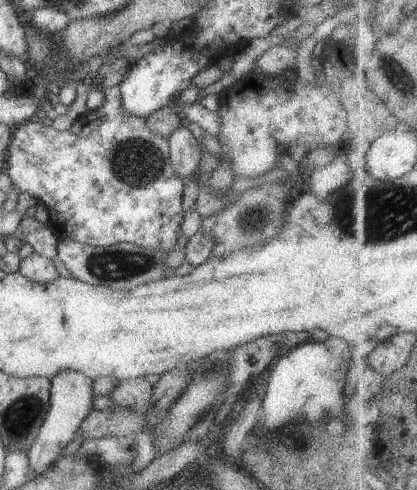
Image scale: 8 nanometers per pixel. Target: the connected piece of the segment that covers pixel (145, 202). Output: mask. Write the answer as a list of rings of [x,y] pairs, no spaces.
[[[113,84],[103,90],[106,98],[105,103],[96,110],[86,110],[73,122],[72,126],[65,131],[58,131],[51,126],[45,126],[40,119],[30,119],[23,121],[19,126],[12,129],[11,144],[7,147],[4,159],[8,167],[7,176],[12,182],[12,186],[18,192],[27,192],[37,201],[44,204],[48,212],[49,225],[57,235],[67,236],[71,240],[80,242],[82,245],[92,247],[108,247],[117,243],[131,243],[144,249],[162,251],[168,253],[175,250],[175,240],[180,236],[180,222],[184,215],[181,210],[181,192],[183,192],[184,182],[175,174],[168,153],[168,140],[161,135],[152,133],[145,124],[146,119],[136,116],[129,116],[122,112],[120,104],[119,85]]]

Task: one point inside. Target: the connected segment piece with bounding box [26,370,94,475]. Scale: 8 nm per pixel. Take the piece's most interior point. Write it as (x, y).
(70, 401)

